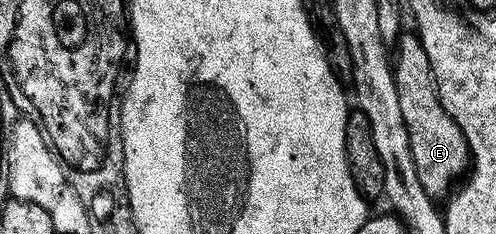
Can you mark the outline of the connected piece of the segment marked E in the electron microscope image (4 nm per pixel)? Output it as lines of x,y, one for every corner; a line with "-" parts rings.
404,31
394,45
393,67
397,102
401,102
401,114
409,130
409,150
413,150
413,166
417,166
421,186
425,186
425,194
436,198
446,197
468,171
471,152
461,126
457,126
445,106
441,106
433,70
429,66
429,54
425,54
425,46
421,46
414,31

